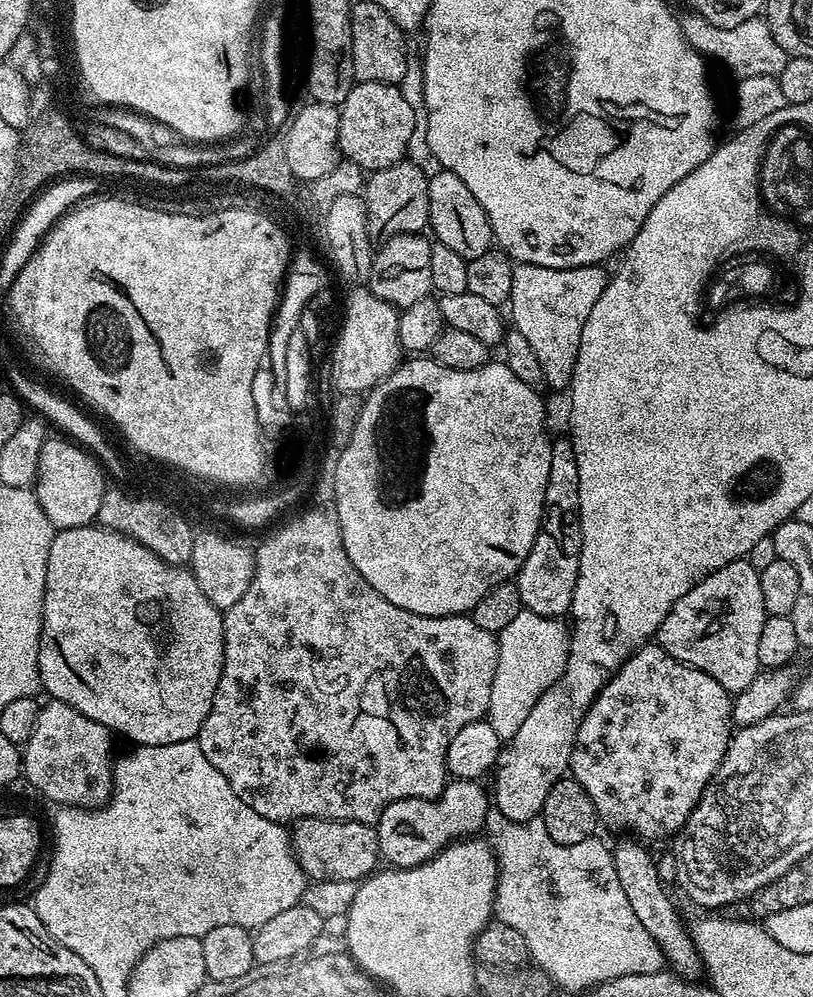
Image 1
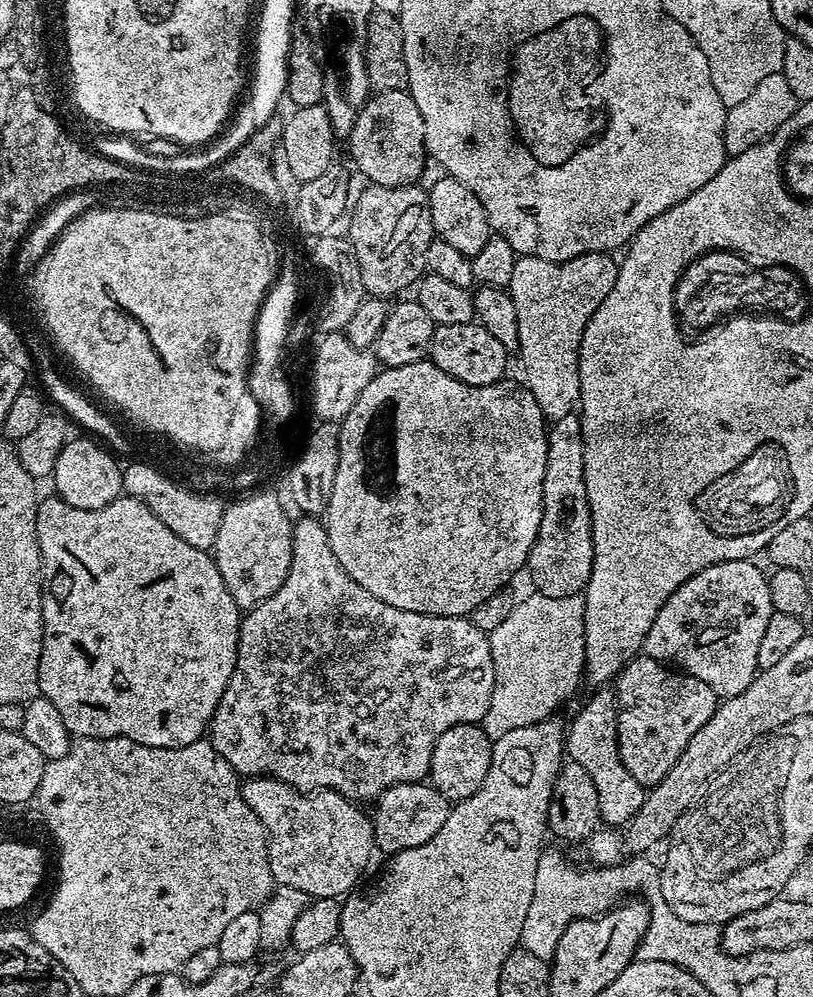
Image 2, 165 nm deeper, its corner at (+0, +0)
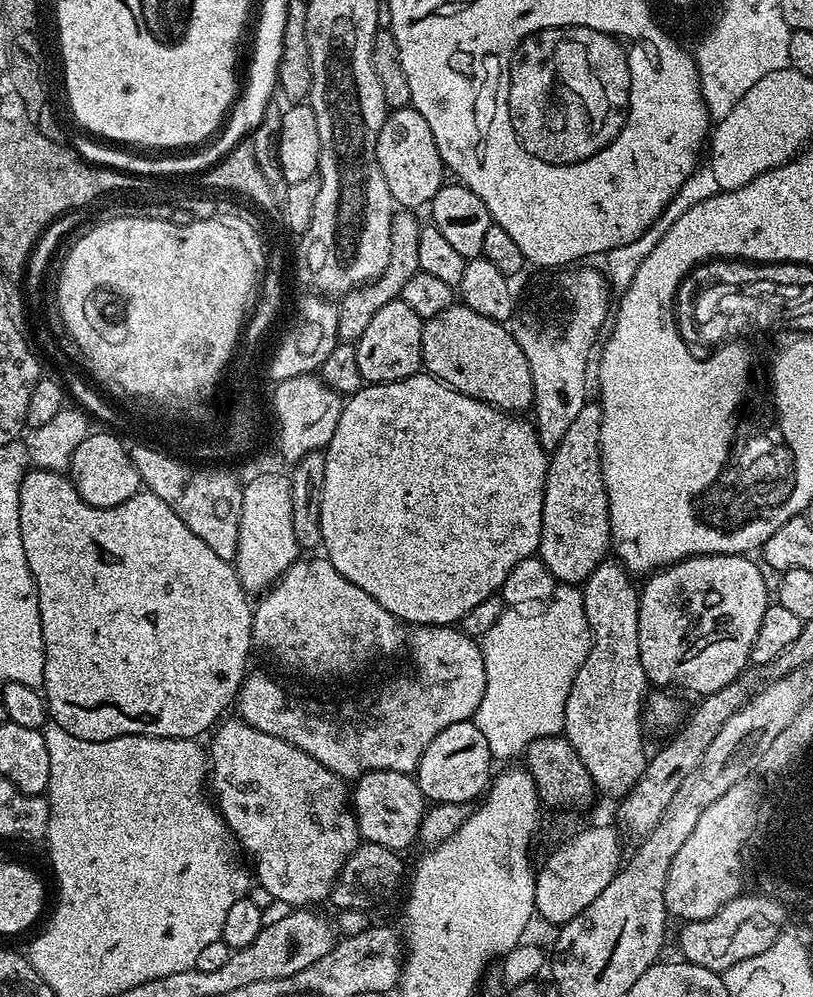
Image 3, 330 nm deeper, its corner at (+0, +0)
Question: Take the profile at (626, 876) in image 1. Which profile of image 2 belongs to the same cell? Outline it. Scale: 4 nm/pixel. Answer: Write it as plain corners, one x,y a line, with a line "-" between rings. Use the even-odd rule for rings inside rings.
604,686
596,692
576,712
576,717
566,728
566,756
571,763
582,766
590,778
594,778
594,790
598,790
598,810
600,819
608,826
622,826
642,806
646,789
622,766
618,754
616,737
616,693

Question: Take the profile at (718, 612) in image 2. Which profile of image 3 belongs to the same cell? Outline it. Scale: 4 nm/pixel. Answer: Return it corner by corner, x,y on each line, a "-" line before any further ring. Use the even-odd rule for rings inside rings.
744,554
739,556
689,556
687,560
680,560
676,564
669,564
653,571
645,580
648,581
645,582
644,588
639,589
638,654
642,662
642,670
647,674
653,685
677,684
678,687
689,688
692,692
709,694
712,691
722,690
722,686
730,686
730,682
734,682
740,676
745,675
752,659
754,638
758,638
758,626
762,626
762,614
766,614
770,603
770,594
766,590
765,583
762,582
755,559

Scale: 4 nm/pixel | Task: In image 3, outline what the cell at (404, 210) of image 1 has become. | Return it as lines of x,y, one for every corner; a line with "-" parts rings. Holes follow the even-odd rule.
400,210
392,217
390,226
390,260
380,272
375,280
369,284
364,284
361,288
355,288
350,292
345,292
339,297
336,309
338,310
338,332
337,337
344,342
355,342
360,339
362,330
370,326
370,318
386,306
386,302
399,297
402,286
406,286
406,281
416,272
420,271
418,266
418,234
422,227
421,221
415,220
413,213
408,210

